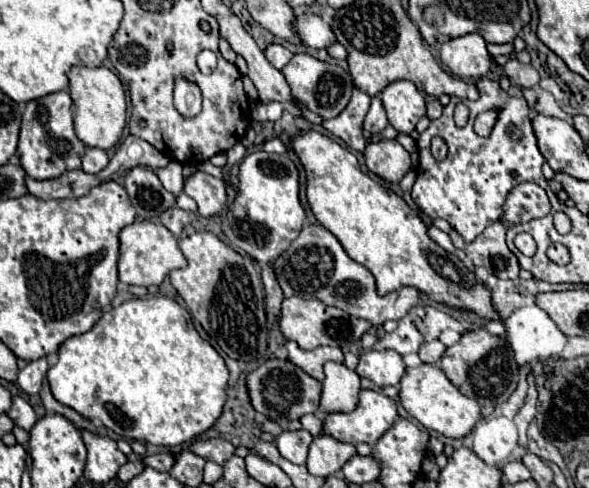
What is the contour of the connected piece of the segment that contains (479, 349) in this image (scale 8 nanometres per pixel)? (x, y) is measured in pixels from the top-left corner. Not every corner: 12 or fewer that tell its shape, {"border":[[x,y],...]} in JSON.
{"border":[[485,328],[449,346],[439,368],[481,406],[509,400],[519,364]]}

